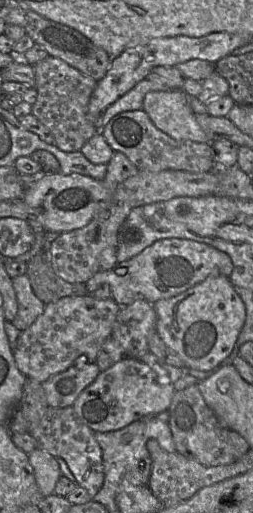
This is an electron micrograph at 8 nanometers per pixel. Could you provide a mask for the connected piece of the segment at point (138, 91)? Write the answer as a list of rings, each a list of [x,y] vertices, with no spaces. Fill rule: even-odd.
[[[144,78],[139,81],[127,93],[119,97],[113,104],[111,104],[96,120],[96,127],[98,132],[101,128],[114,116],[126,112],[142,110],[143,101],[147,93],[152,91],[173,90],[167,86]]]

